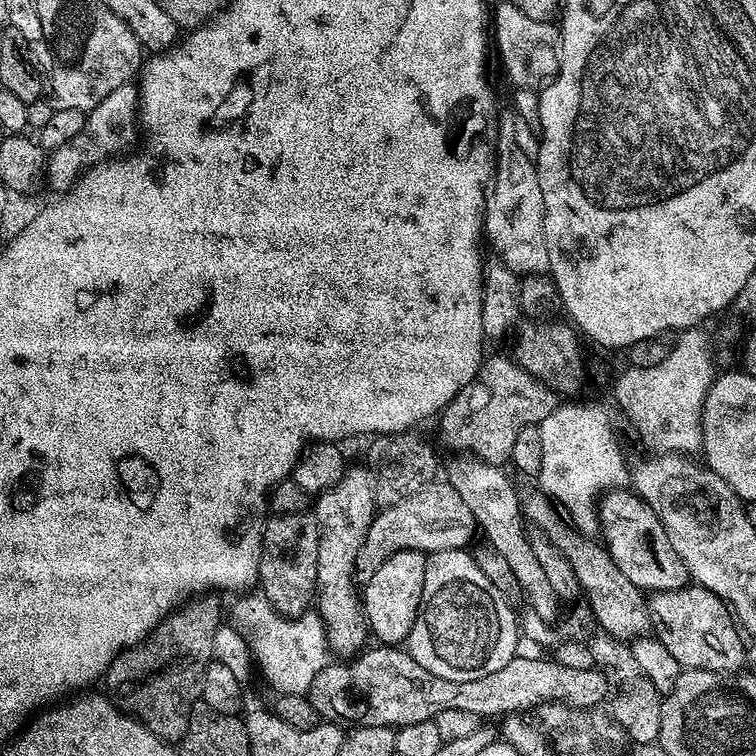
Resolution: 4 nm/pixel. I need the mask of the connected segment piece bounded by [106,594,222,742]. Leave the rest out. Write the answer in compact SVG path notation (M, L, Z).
M200 594L180 604L147 636L119 652L106 673L111 699L163 740L179 742L184 737L190 710L201 699L204 671L214 658L214 634L222 623L216 596Z

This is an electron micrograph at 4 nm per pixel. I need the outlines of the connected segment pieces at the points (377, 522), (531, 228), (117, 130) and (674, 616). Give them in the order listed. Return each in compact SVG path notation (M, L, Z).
M436 478L431 484L422 484L416 492L402 498L397 504L389 504L377 511L370 522L370 530L366 530L366 542L362 542L362 550L358 550L355 579L366 582L374 578L374 570L378 570L386 558L407 548L425 554L455 548L467 549L472 534L476 534L477 530L476 520L466 507L466 502L458 498L458 490L443 479Z
M511 111L499 113L494 128L494 167L484 193L484 222L482 232L492 239L502 252L504 262L517 274L544 270L548 266L548 251L544 237L544 203L542 186L538 186L536 161L524 153L516 141L517 117Z
M129 82L118 86L118 90L110 90L110 94L106 94L106 98L102 98L102 102L98 102L98 106L94 106L88 111L84 117L82 130L76 134L70 142L62 145L61 148L55 149L47 161L46 176L49 181L52 179L52 188L56 191L56 194L63 194L71 190L72 187L76 185L77 180L79 180L89 168L94 168L97 164L111 161L113 158L119 157L121 154L129 151L127 148L136 140L136 120L138 124L139 107L139 87L137 87L135 83Z
M685 586L658 592L648 600L648 610L652 614L655 637L670 654L674 654L674 658L678 658L681 669L701 668L725 674L736 674L743 669L740 667L744 664L745 637L731 608L710 590Z

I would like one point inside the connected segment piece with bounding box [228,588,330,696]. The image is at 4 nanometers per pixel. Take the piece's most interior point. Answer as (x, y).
(294, 650)

